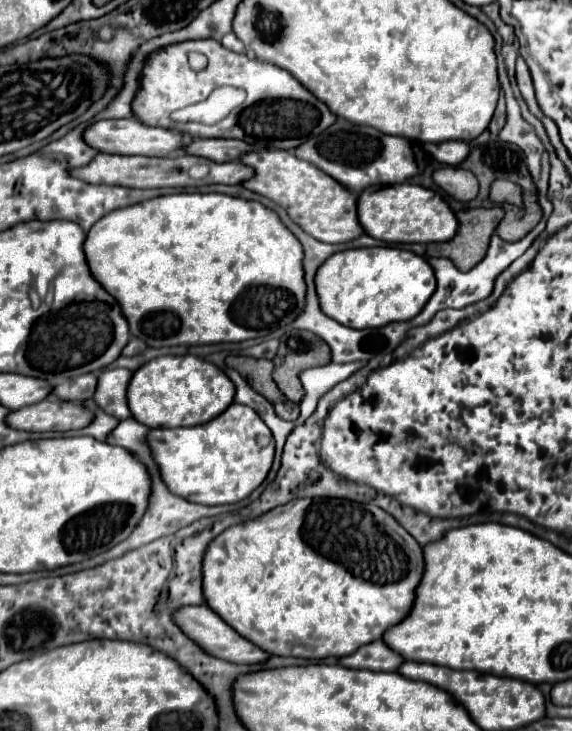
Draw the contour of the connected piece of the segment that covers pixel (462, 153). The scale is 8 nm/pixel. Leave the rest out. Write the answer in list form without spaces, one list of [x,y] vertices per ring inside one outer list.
[[[443,141],[443,143],[425,143],[425,151],[443,165],[459,165],[469,155],[469,143],[465,141]]]

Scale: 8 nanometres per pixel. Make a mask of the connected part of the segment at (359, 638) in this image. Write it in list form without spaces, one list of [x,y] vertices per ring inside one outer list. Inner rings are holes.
[[[313,497],[313,499],[293,499],[291,503],[283,507],[275,507],[267,511],[267,515],[259,515],[255,519],[247,519],[239,525],[229,527],[221,535],[217,535],[205,549],[203,555],[203,597],[205,603],[227,623],[231,625],[239,635],[255,643],[257,647],[263,647],[263,651],[271,655],[291,655],[291,657],[303,657],[303,659],[323,659],[323,657],[343,657],[357,651],[361,645],[371,643],[383,633],[407,617],[413,599],[415,599],[415,587],[421,581],[425,569],[423,549],[421,545],[381,507],[371,503],[357,503],[349,499],[329,499],[329,497]]]

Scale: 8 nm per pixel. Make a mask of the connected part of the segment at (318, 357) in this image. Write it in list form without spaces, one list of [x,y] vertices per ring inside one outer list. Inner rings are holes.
[[[289,331],[281,337],[273,363],[273,379],[277,387],[289,401],[299,403],[303,399],[299,373],[309,367],[331,363],[331,351],[327,343],[311,331]]]

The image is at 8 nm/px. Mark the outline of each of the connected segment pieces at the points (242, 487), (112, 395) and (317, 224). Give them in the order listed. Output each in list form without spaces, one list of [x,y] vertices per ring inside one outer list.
[[[229,405],[219,417],[205,425],[187,429],[149,429],[147,445],[163,475],[163,483],[175,495],[201,505],[237,503],[255,491],[267,477],[275,439],[251,407]]]
[[[103,369],[97,375],[97,391],[93,399],[103,411],[107,411],[107,415],[119,421],[131,417],[131,411],[127,407],[127,397],[125,397],[131,375],[133,373],[127,369]]]
[[[255,149],[243,155],[241,161],[255,167],[255,175],[241,185],[287,209],[289,217],[311,237],[323,243],[347,243],[363,235],[357,221],[357,195],[347,191],[311,163],[305,163],[303,159],[297,159],[289,151],[281,149]]]

